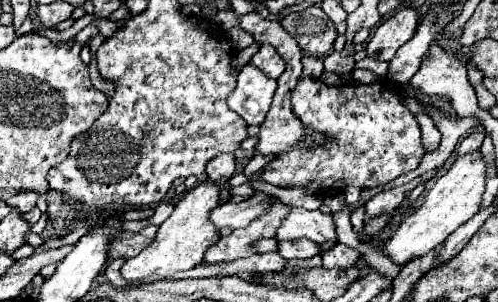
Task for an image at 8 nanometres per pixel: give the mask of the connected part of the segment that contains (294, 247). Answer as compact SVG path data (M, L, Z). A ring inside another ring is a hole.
M296 239L296 241L278 241L280 243L280 255L284 259L312 259L314 255L322 255L324 249L320 249L318 243L308 239Z

